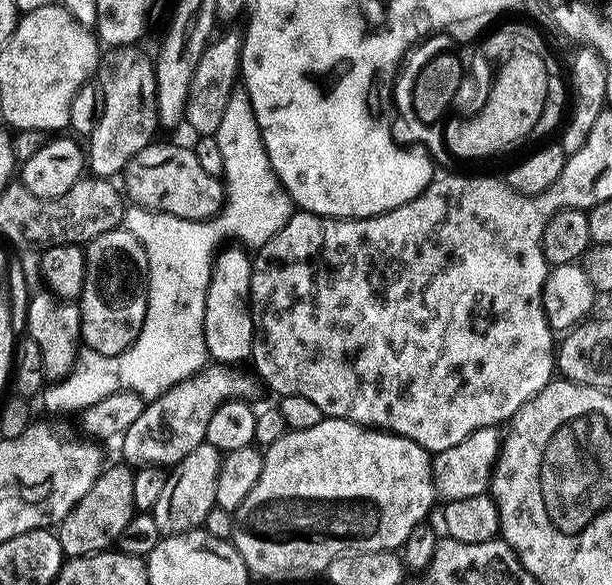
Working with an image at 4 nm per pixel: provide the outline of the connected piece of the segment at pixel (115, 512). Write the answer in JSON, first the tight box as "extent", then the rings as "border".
{"extent":[56,465,136,559],"border":[[[107,465],[96,476],[92,488],[80,496],[80,500],[57,523],[56,533],[60,540],[60,548],[67,559],[83,558],[89,554],[100,554],[117,543],[119,536],[128,528],[128,524],[136,513],[132,500],[132,480],[134,470],[129,465]]]}

